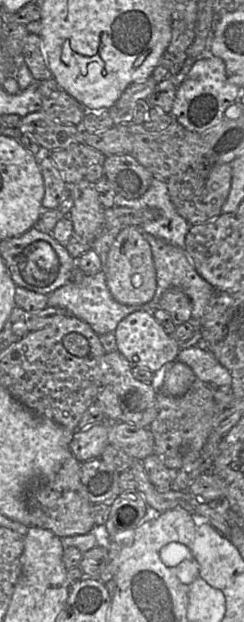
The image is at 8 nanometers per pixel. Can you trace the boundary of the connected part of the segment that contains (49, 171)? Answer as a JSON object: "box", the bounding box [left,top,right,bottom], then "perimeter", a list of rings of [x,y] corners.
{"box":[35,147,68,209],"perimeter":[[[40,147],[39,153],[35,157],[39,161],[39,168],[44,180],[45,192],[42,206],[46,209],[57,209],[68,185],[63,181],[60,172],[48,157],[49,152],[51,151]]]}

